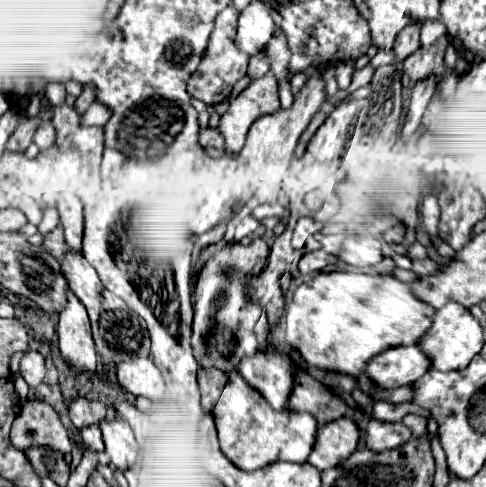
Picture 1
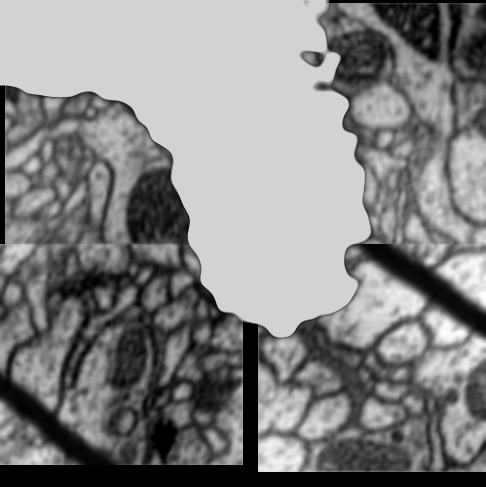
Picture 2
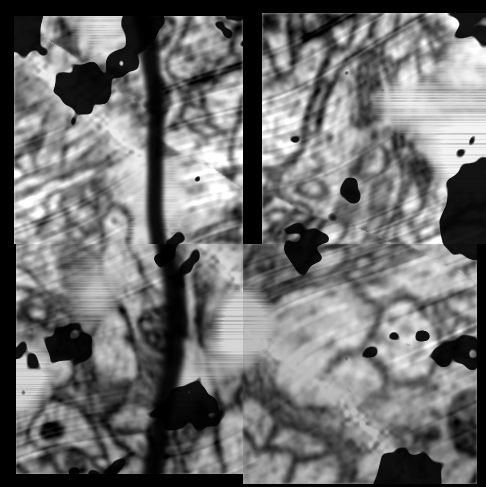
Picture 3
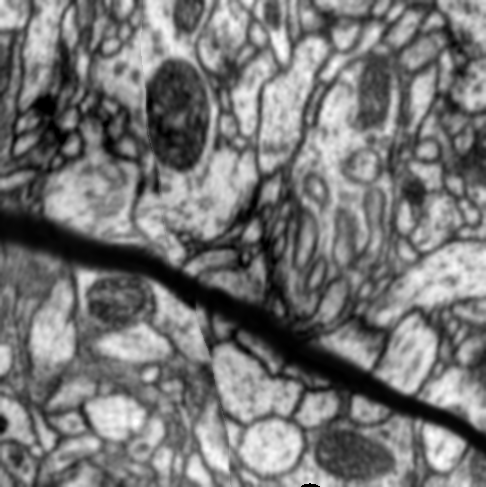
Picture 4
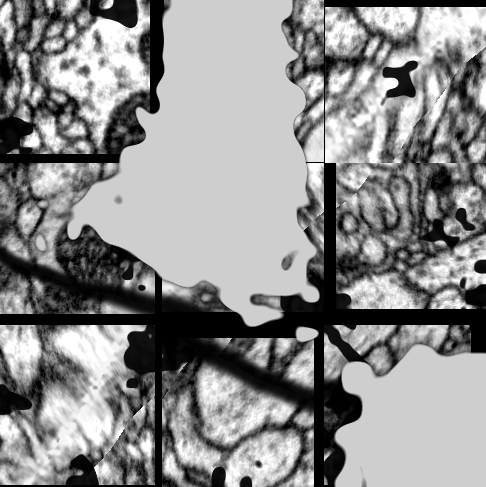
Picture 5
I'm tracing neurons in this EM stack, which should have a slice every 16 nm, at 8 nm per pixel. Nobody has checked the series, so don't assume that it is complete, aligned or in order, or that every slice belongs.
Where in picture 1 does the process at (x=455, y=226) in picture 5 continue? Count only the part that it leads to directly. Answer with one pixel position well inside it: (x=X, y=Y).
(x=460, y=204)

